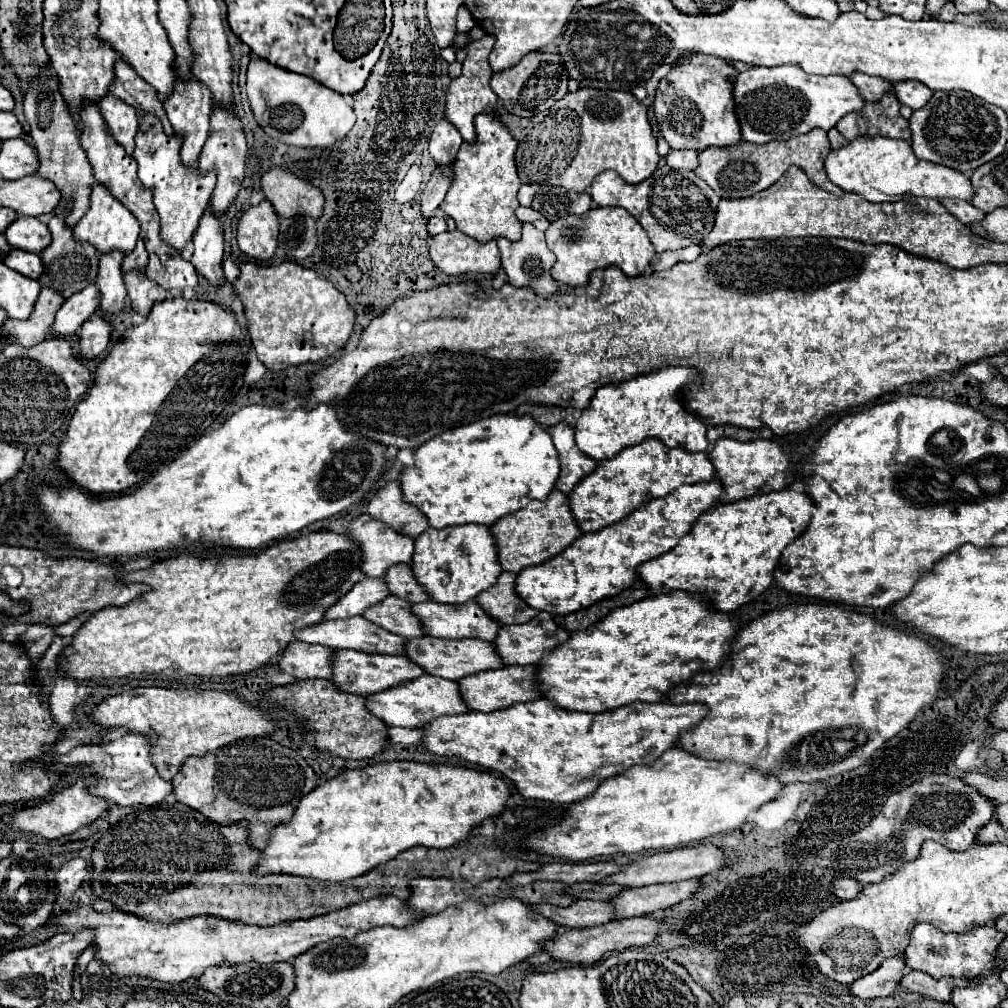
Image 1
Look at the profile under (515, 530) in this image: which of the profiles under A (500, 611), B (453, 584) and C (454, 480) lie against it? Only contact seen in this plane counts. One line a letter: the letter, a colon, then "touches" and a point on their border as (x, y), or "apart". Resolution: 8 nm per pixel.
A: touches (509, 571)
B: touches (495, 547)
C: touches (521, 508)

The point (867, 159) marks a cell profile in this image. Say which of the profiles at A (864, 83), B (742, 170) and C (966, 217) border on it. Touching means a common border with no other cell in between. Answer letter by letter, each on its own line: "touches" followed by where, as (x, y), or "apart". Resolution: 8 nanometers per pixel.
A: apart
B: touches (829, 177)
C: touches (956, 198)

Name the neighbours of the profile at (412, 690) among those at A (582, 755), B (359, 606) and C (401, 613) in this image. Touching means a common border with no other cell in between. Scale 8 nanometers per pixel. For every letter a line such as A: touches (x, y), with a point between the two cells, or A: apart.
A: touches (444, 714)
B: apart
C: apart

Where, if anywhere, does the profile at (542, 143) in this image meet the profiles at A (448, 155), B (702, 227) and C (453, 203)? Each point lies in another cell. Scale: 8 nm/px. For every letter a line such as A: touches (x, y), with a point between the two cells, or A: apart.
A: apart
B: touches (623, 178)
C: touches (515, 162)

